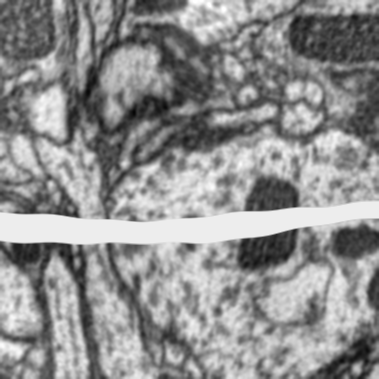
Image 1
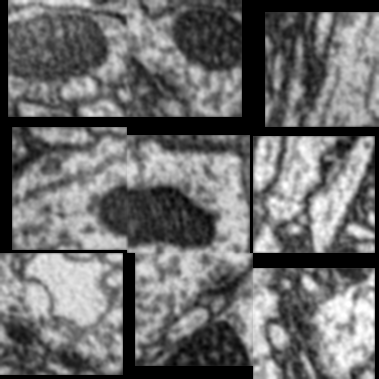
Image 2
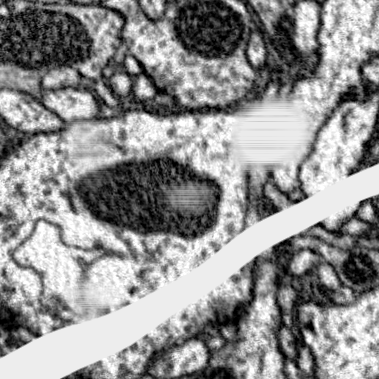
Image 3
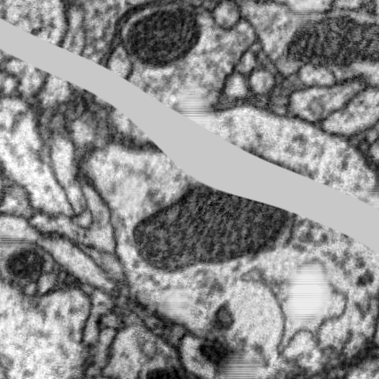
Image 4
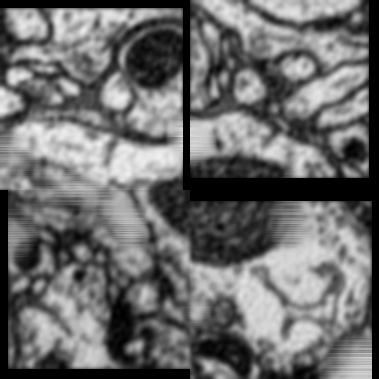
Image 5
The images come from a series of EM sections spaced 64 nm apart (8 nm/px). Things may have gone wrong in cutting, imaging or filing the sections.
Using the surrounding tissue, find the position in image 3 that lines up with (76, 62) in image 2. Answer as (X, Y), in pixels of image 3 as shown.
(59, 57)

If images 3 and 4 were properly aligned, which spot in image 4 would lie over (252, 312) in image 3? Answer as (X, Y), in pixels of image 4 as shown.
(128, 308)

